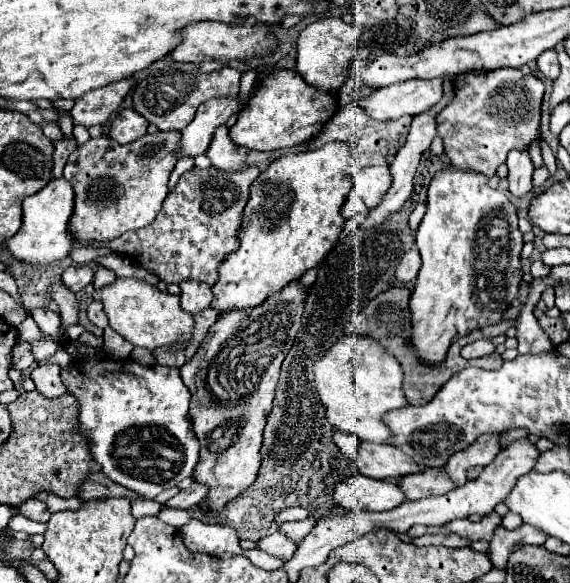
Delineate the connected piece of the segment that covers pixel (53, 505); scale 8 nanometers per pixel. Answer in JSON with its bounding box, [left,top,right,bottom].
[34,494,82,512]

